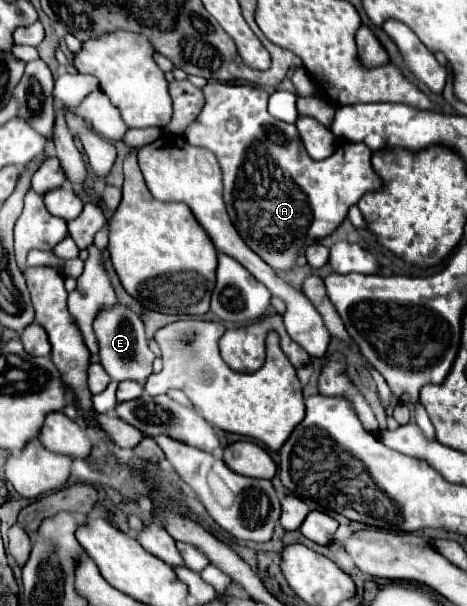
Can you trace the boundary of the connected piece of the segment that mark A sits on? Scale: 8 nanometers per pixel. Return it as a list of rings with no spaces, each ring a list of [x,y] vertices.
[[[210,82],[204,88],[206,104],[198,118],[186,128],[184,136],[190,144],[208,148],[216,154],[222,166],[224,178],[224,202],[228,214],[242,236],[242,240],[274,270],[290,270],[294,266],[307,264],[302,254],[302,244],[320,240],[334,232],[348,216],[350,206],[366,192],[376,192],[382,188],[382,180],[372,168],[372,152],[362,142],[346,142],[336,148],[336,152],[326,160],[312,160],[300,140],[294,124],[284,124],[270,116],[268,94],[250,84],[224,84]]]

